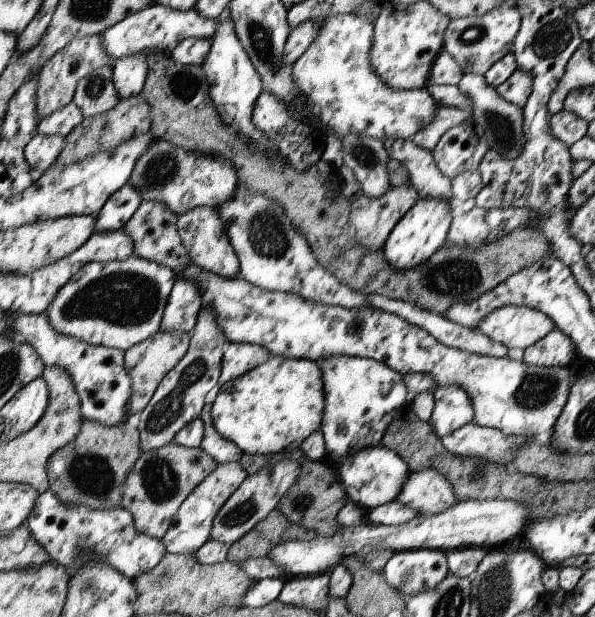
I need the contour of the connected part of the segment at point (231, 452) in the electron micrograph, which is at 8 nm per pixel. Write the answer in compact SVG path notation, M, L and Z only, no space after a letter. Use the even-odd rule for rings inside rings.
M208 396L207 404L202 412L202 420L204 420L204 439L199 448L208 454L218 465L224 465L230 462L239 462L244 453L234 442L223 438L213 426L211 422L211 402L212 396Z

